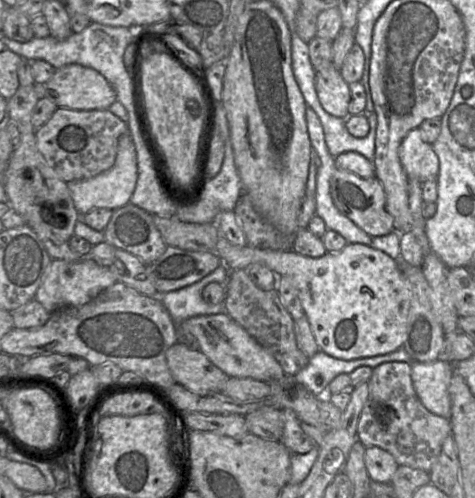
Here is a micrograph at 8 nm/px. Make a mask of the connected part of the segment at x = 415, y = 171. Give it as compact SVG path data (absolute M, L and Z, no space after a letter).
M420 130L409 131L399 147L399 158L409 179L424 182L437 178L439 159Z

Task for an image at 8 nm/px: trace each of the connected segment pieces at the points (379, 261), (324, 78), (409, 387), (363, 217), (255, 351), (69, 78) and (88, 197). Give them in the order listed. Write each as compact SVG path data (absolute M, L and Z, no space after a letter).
M220 232L215 252L230 270L260 263L278 277L289 277L298 291L304 315L321 352L353 360L388 354L404 345L411 305L410 285L397 260L371 245L348 243L338 252L309 257L293 249L279 251L234 246Z
M333 65L316 73L316 92L324 110L332 116L347 119L350 103L350 87L340 69Z
M396 361L373 369L368 381L368 398L358 421L357 440L365 447L377 446L388 451L398 465L429 473L452 428L449 419L431 413L421 403L412 383L411 371L410 362Z
M335 170L330 180L332 200L338 210L372 237L382 236L394 230L393 216L386 209L386 194L376 178L362 178L345 170Z
M226 312L193 316L182 323L185 323L197 338L200 351L228 377L269 382L280 380L286 375L274 356Z
M79 64L56 69L51 79L41 86L41 95L50 98L59 108L71 110L106 110L117 101L117 94L108 80L98 71Z
M129 133L119 137L116 160L113 167L95 177L67 183L74 205L80 217L93 209L116 210L130 203L137 182L137 155Z

